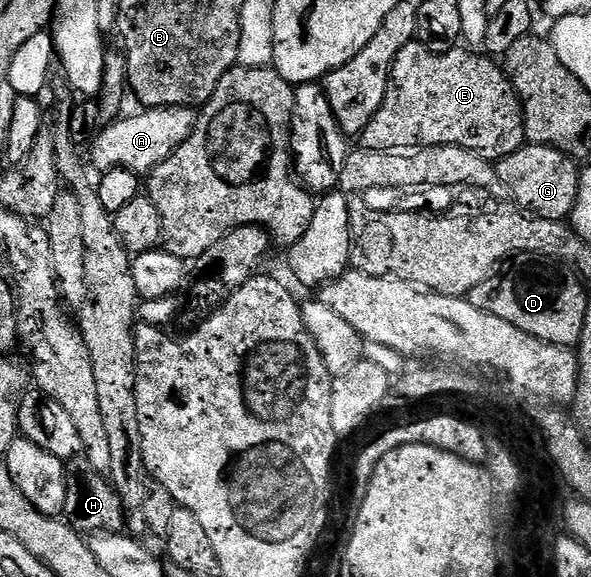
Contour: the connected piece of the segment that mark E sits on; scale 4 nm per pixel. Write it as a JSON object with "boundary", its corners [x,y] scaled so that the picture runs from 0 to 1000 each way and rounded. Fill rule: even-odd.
{"boundary":[[[697,73],[670,94],[650,177],[643,191],[636,191],[629,211],[623,211],[613,227],[609,248],[621,263],[783,256],[816,277],[841,281],[880,260],[892,248],[892,239],[883,179],[870,161],[863,133],[856,130],[848,109],[838,107],[827,95],[782,80],[761,90],[733,90],[711,75]]]}

